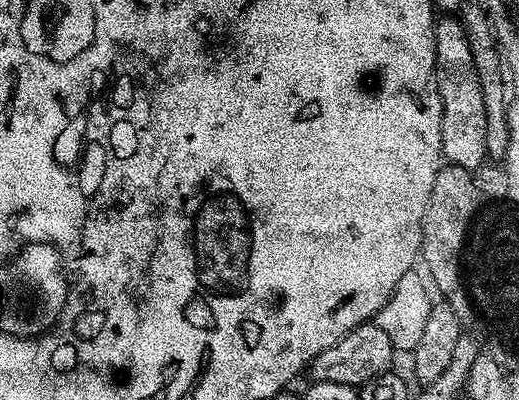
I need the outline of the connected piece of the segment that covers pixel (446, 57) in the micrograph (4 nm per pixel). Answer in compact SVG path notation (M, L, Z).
M452 17L442 20L437 23L435 33L437 52L433 66L433 77L441 98L441 153L446 164L473 173L487 159L487 119L483 109L483 91L475 73L475 61L471 57L465 30Z

